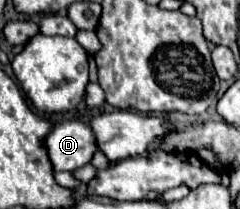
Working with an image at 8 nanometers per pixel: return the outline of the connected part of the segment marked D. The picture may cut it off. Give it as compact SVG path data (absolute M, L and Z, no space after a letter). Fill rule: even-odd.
M63 121L43 139L53 171L73 171L89 163L97 151L95 135L83 121Z

